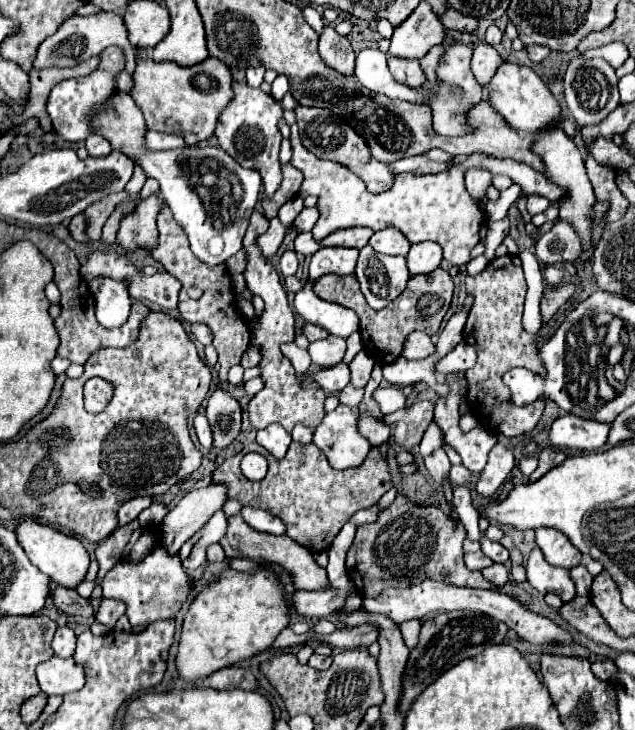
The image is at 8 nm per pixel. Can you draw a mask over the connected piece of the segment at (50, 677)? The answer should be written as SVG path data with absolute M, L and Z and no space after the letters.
M57 658L43 662L37 666L37 680L41 692L53 696L63 696L67 692L77 692L85 684L83 668L73 662L73 658Z

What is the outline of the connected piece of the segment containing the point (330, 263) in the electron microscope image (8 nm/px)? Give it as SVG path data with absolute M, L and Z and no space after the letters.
M319 248L309 262L309 278L315 282L325 274L353 274L357 258L357 248Z

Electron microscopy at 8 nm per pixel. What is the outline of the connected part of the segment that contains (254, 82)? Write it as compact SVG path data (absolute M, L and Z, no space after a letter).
M247 68L247 84L251 88L259 88L263 82L263 74L265 74L265 68Z

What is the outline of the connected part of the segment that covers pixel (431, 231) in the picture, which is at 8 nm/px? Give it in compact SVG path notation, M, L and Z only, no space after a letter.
M291 128L291 148L293 148L293 160L291 164L299 168L305 176L299 196L315 194L317 196L317 208L319 208L319 220L313 226L313 238L321 242L325 236L329 236L335 230L351 228L351 226L367 226L371 230L383 230L387 226L399 228L411 244L433 240L443 248L443 258L451 264L465 264L469 262L469 252L479 242L479 226L485 222L485 214L479 210L477 202L467 194L465 190L465 172L471 168L485 168L493 174L507 174L511 178L517 178L517 184L523 184L523 192L529 194L541 194L553 204L559 202L559 196L563 196L563 188L549 184L549 180L515 160L499 160L495 156L487 154L471 154L461 164L453 164L449 170L441 174L395 174L395 182L387 192L371 194L363 180L353 174L347 166L331 160L321 160L315 154L311 154L299 138L297 128Z

